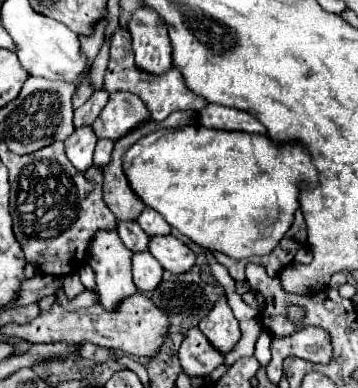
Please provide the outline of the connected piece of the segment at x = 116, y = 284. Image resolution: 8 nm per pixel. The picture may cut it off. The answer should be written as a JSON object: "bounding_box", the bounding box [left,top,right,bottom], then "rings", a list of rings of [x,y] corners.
{"bounding_box":[86,228,138,312],"rings":[[[104,228],[98,230],[86,250],[86,258],[96,274],[96,290],[98,290],[100,304],[104,306],[104,310],[114,312],[122,300],[126,300],[126,298],[134,296],[134,292],[138,292],[132,282],[132,254],[130,254],[130,250],[126,250],[122,246],[122,240],[116,230],[104,230]]]}

